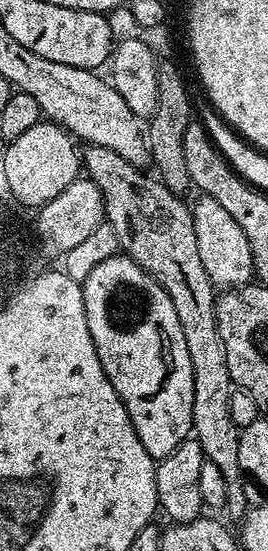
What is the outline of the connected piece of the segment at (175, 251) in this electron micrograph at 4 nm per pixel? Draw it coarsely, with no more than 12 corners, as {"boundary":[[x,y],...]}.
{"boundary":[[84,150],[119,248],[163,285],[194,377],[193,434],[250,504],[216,289],[191,206],[114,150]]}

